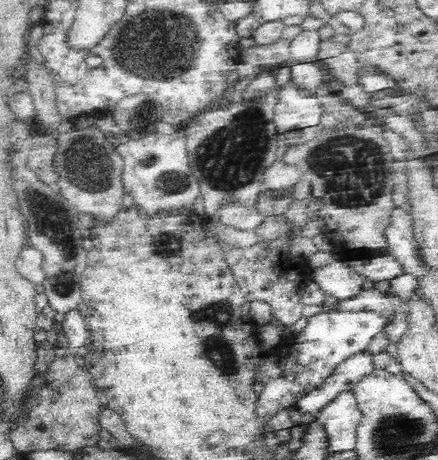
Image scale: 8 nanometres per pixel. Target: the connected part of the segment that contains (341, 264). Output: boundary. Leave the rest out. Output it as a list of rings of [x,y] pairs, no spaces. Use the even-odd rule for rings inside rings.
[[[344,259],[313,270],[313,280],[327,296],[346,302],[363,293],[366,279],[346,265]]]

